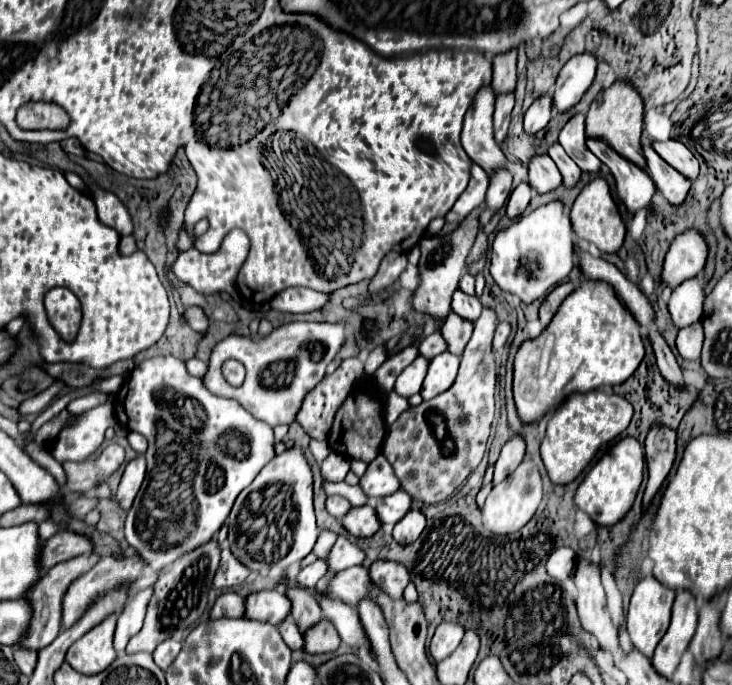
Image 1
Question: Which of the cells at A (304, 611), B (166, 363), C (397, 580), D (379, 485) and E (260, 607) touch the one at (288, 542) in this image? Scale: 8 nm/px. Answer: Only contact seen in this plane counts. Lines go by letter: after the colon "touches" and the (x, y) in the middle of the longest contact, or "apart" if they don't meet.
A: apart
B: touches (246, 486)
C: apart
D: apart
E: apart

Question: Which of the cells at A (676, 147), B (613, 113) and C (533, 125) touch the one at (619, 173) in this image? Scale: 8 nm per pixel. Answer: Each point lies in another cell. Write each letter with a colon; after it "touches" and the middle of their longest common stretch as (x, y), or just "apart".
A: apart
B: touches (617, 152)
C: apart

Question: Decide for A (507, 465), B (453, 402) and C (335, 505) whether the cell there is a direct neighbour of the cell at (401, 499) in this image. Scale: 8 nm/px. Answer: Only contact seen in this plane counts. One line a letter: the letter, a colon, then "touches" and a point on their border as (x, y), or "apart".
A: apart
B: touches (406, 492)
C: apart

